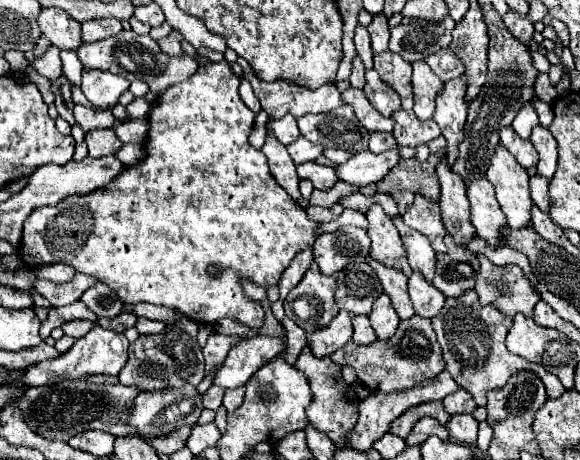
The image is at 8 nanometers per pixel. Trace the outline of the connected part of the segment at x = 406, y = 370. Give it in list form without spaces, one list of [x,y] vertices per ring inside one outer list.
[[[414,314],[408,320],[400,320],[400,326],[392,338],[376,340],[374,344],[368,344],[368,346],[348,342],[344,348],[336,350],[330,358],[340,366],[350,364],[352,368],[356,368],[358,378],[364,386],[368,386],[370,390],[382,390],[382,392],[412,388],[428,378],[438,376],[444,370],[442,350],[436,342],[434,328],[428,318],[422,318],[418,314]]]

